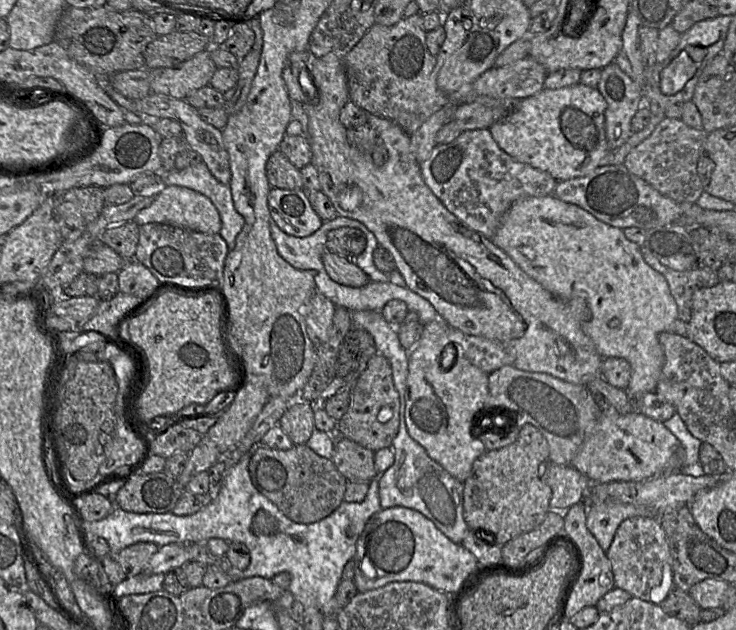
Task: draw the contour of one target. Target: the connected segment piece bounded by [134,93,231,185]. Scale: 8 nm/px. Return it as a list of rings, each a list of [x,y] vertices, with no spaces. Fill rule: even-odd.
[[[152,94],[134,100],[137,111],[147,119],[169,118],[177,121],[183,130],[183,141],[203,159],[212,175],[222,184],[230,184],[231,169],[229,154],[226,151],[222,138],[222,130],[203,121],[198,115],[197,109],[187,103],[186,100],[176,99],[163,94]]]

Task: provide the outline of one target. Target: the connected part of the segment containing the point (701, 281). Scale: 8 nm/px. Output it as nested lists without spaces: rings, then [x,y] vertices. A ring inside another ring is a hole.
[[[643,251],[645,262],[661,273],[667,280],[674,297],[678,318],[688,323],[692,315],[692,295],[700,288],[713,287],[720,282],[717,271],[711,268],[695,267],[686,271],[677,271],[663,265],[649,251]]]

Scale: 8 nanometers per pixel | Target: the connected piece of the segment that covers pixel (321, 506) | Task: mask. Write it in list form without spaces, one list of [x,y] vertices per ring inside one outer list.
[[[306,444],[289,450],[259,446],[249,463],[249,475],[259,493],[275,504],[290,520],[300,524],[318,522],[344,501],[347,480],[332,460],[316,454]]]

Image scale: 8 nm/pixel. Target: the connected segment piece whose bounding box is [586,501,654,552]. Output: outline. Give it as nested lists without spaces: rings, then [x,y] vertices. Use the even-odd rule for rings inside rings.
[[[604,501],[587,507],[586,525],[600,547],[607,552],[619,525],[635,516],[653,517],[645,507],[616,501]]]

